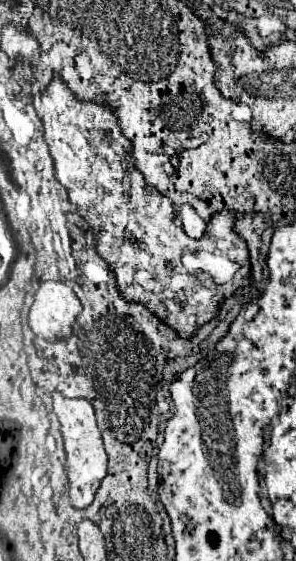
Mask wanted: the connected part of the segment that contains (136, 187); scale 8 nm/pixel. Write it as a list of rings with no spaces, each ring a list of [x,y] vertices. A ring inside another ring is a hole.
[[[53,80],[47,90],[35,96],[33,106],[45,128],[43,136],[55,162],[55,178],[67,188],[71,204],[77,206],[79,214],[93,228],[97,228],[97,232],[101,232],[101,228],[117,228],[117,224],[121,224],[121,264],[113,264],[113,272],[117,276],[117,288],[121,290],[123,298],[145,304],[155,316],[175,328],[181,336],[191,336],[199,326],[209,322],[219,312],[219,304],[227,296],[231,296],[235,288],[243,288],[249,284],[249,250],[243,238],[233,232],[233,214],[215,214],[207,224],[205,236],[201,240],[189,238],[175,222],[171,202],[151,186],[147,186],[141,172],[135,170],[129,156],[129,140],[121,134],[111,110],[99,104],[77,102],[71,96],[71,90],[59,80]],[[207,256],[215,258],[213,268],[207,266]],[[189,258],[201,258],[199,270],[191,268],[195,266],[195,262]]]

